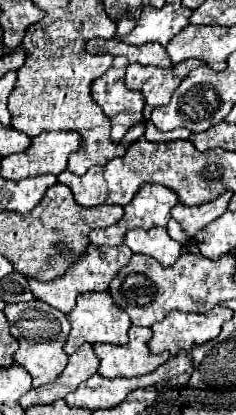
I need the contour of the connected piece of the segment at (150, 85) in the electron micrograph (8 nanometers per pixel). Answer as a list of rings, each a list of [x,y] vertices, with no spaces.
[[[186,59],[168,69],[162,67],[144,67],[140,63],[128,65],[126,71],[126,87],[132,91],[140,91],[150,107],[168,105],[174,89],[182,83],[182,79],[196,67],[204,65],[200,59]]]

